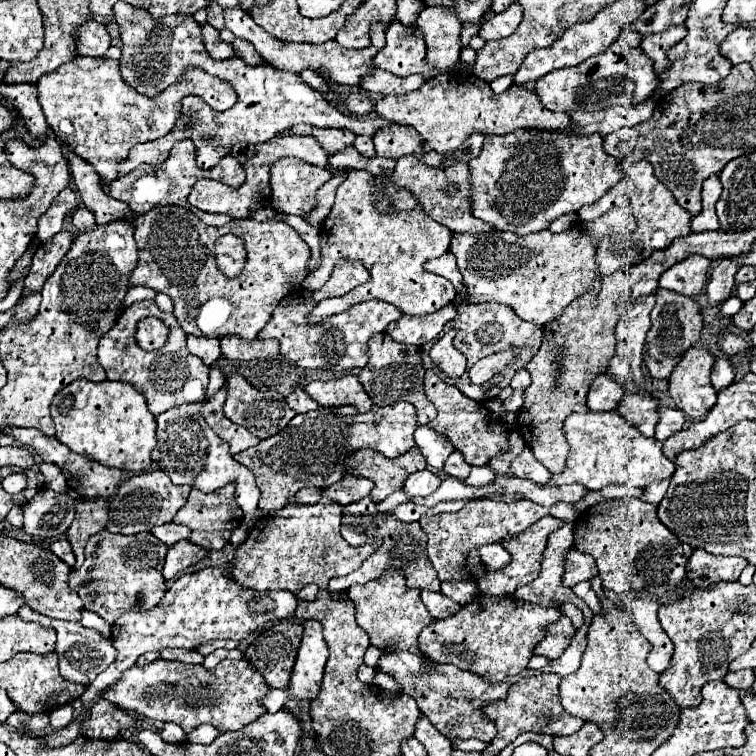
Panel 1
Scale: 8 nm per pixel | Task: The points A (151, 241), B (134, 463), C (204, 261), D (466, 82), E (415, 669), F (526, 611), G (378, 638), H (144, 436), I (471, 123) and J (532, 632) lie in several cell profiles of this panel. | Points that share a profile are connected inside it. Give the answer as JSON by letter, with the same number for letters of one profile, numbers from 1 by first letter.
{"A":1,"B":2,"C":1,"D":3,"E":4,"F":5,"G":6,"H":2,"I":3,"J":5}

